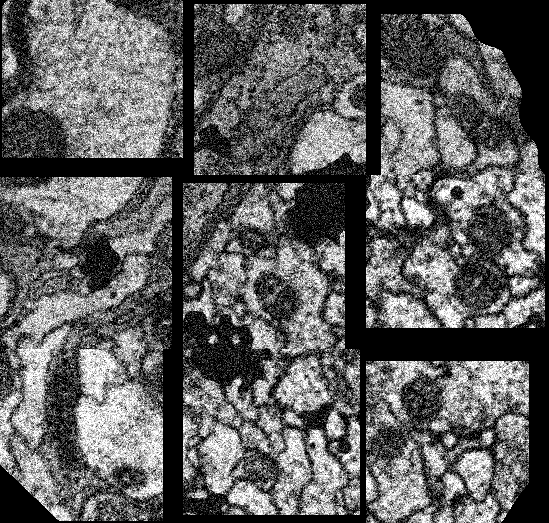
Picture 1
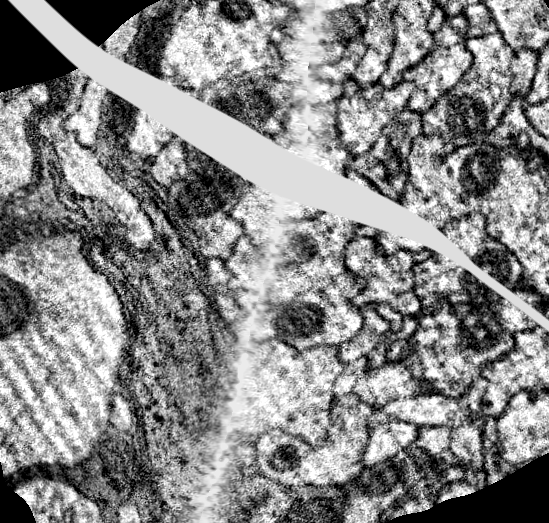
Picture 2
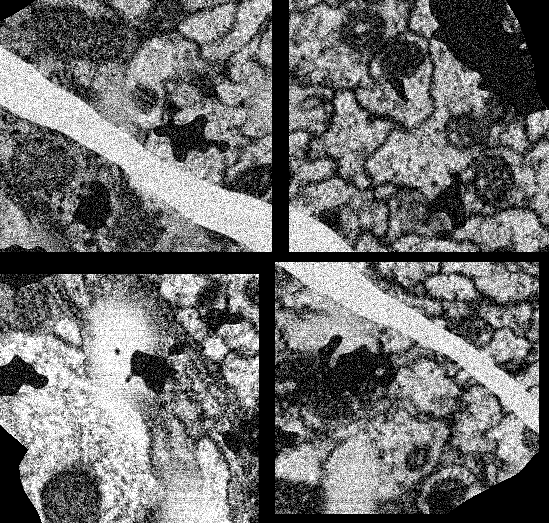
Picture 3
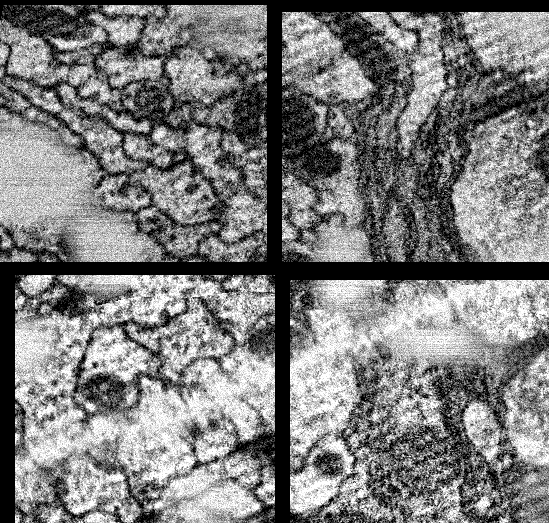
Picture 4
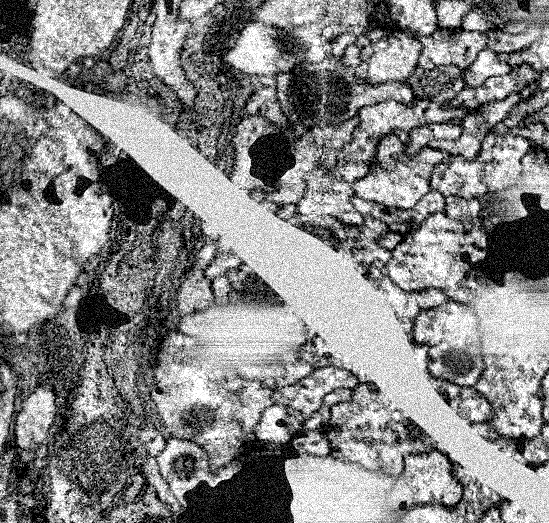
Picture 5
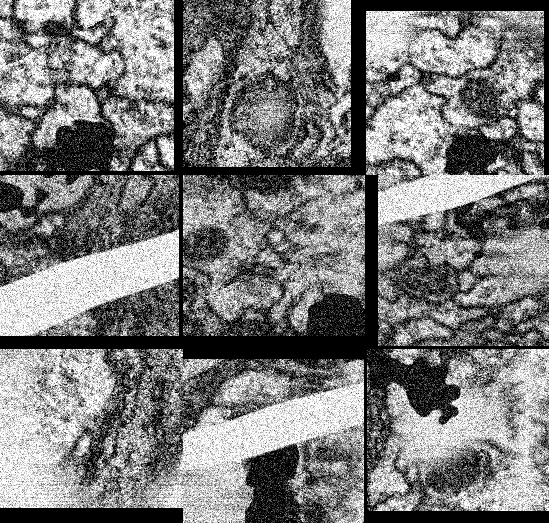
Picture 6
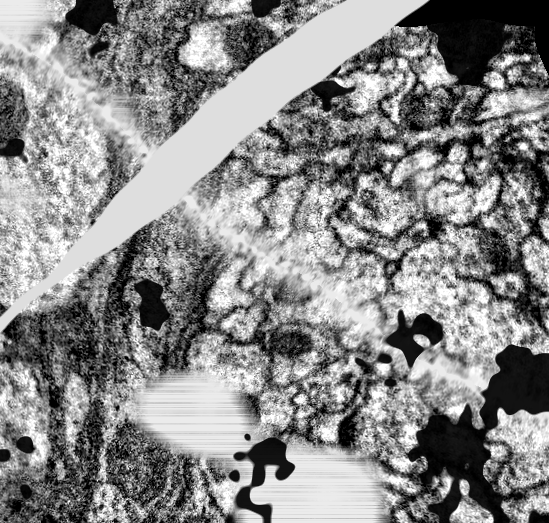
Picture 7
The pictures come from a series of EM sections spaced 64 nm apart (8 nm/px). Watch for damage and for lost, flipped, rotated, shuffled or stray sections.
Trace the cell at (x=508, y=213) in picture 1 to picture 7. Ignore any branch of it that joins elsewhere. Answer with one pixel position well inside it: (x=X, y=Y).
(x=399, y=431)

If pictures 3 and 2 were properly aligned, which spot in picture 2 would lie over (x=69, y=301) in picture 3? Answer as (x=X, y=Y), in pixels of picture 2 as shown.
(x=138, y=426)

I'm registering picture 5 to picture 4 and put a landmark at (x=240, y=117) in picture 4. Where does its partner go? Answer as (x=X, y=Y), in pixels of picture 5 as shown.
(x=346, y=98)

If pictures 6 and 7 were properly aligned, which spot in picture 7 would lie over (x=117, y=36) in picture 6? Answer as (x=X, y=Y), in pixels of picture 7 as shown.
(x=508, y=422)

